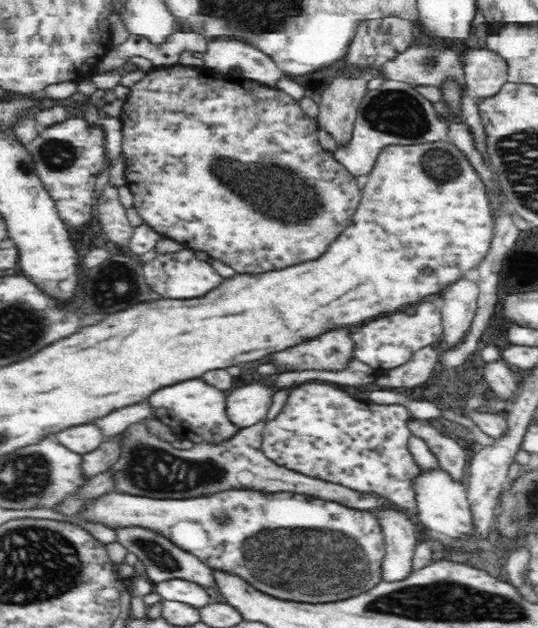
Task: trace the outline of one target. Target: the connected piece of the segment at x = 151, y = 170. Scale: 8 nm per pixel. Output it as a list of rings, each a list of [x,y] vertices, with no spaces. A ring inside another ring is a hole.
[[[184,65],[151,69],[144,78],[130,88],[130,95],[123,102],[119,115],[122,122],[122,155],[125,159],[125,181],[134,198],[134,209],[140,214],[144,224],[166,238],[173,239],[192,251],[199,250],[212,258],[232,267],[236,273],[265,273],[285,269],[304,261],[320,257],[328,250],[332,241],[346,229],[356,209],[361,189],[356,178],[333,156],[318,144],[319,131],[315,118],[307,116],[298,101],[288,97],[278,88],[270,89],[248,79],[230,77],[190,77],[184,73]]]

